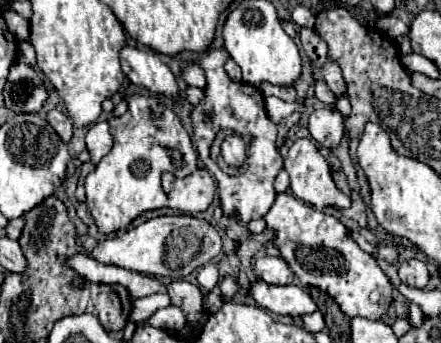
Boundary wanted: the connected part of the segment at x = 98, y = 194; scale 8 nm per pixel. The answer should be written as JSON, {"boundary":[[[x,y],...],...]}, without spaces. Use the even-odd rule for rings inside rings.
{"boundary":[[[131,94],[125,98],[129,104],[127,114],[121,118],[111,118],[113,148],[95,170],[85,178],[87,208],[103,234],[113,234],[119,228],[127,228],[135,218],[149,210],[159,210],[168,206],[169,200],[161,187],[161,174],[173,172],[177,176],[187,176],[195,168],[195,152],[191,138],[179,122],[179,116],[171,108],[159,108],[163,100],[159,96]],[[157,106],[157,108],[155,108]],[[157,112],[161,118],[153,118]],[[173,152],[183,156],[183,164],[173,164]]]}

